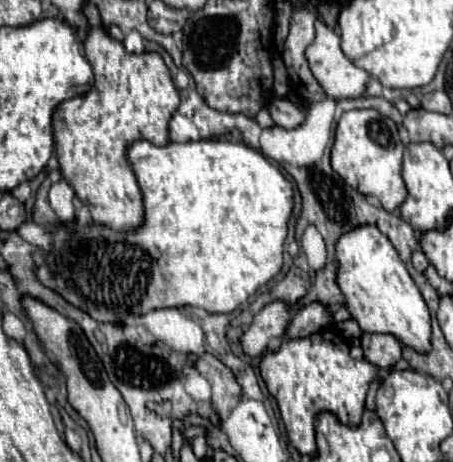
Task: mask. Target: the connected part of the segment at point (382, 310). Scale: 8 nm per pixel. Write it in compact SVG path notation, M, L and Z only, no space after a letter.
M364 224L356 226L350 232L344 232L336 242L336 260L338 260L338 286L344 294L346 308L350 310L352 318L360 324L364 332L382 332L382 334L394 334L404 346L412 346L418 352L430 350L430 312L428 306L410 278L404 262L400 260L396 248L392 242L378 230L378 226Z

